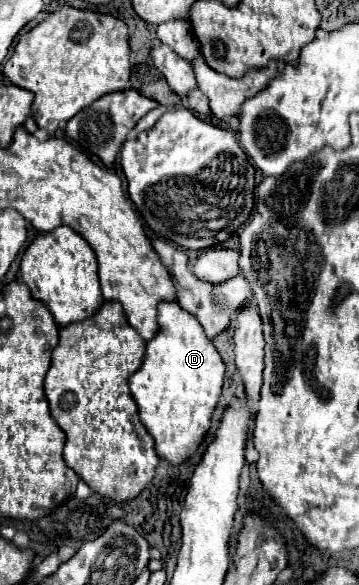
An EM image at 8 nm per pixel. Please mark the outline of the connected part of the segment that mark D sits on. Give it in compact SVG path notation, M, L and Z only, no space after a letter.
M163 300L157 306L157 324L159 330L155 336L147 342L147 352L141 368L129 378L131 394L139 406L139 416L149 434L155 438L155 450L159 456L167 458L173 464L183 462L189 458L201 440L205 438L209 426L211 426L211 414L217 406L221 388L223 388L223 376L225 376L225 364L221 360L221 354L213 346L211 340L207 340L203 326L199 326L199 320L191 316L191 312L183 310L177 300Z

